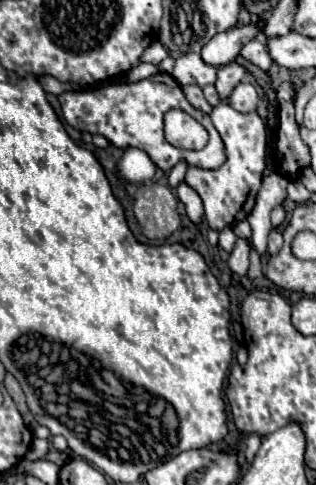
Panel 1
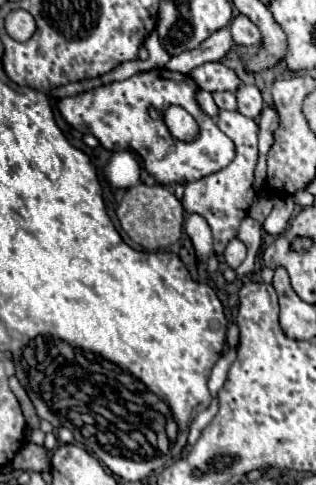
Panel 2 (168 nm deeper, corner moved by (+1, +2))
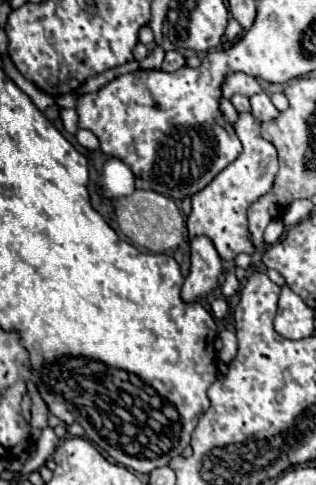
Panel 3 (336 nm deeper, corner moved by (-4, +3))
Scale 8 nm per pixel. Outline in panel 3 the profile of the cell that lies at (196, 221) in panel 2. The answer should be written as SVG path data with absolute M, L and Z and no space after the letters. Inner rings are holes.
M194 237L190 241L190 273L182 285L182 299L186 303L198 303L200 299L208 297L216 287L220 287L218 277L222 275L222 259L214 251L214 245L206 237Z

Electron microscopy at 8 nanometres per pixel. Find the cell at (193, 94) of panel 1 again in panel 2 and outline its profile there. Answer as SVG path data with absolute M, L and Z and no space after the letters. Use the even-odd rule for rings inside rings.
M199 90L199 92L197 92L197 104L199 104L199 108L201 108L205 114L209 114L213 120L217 118L219 108L215 106L215 102L213 102L213 98L211 98L211 94L209 94L209 92Z

